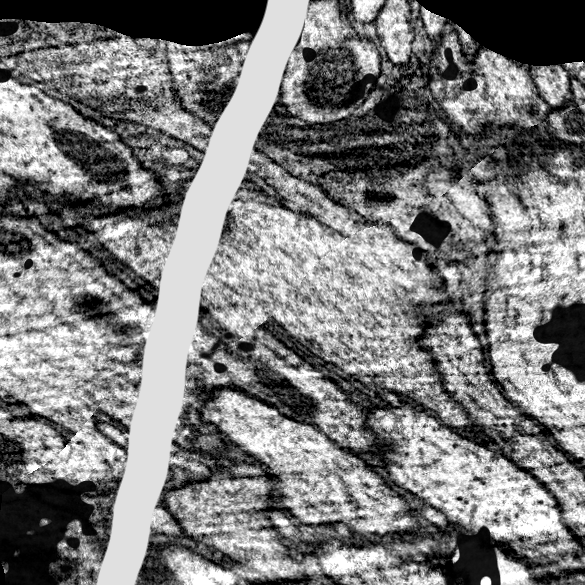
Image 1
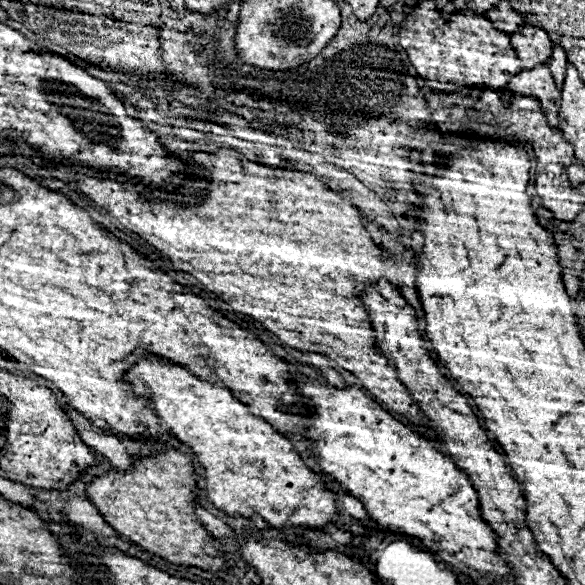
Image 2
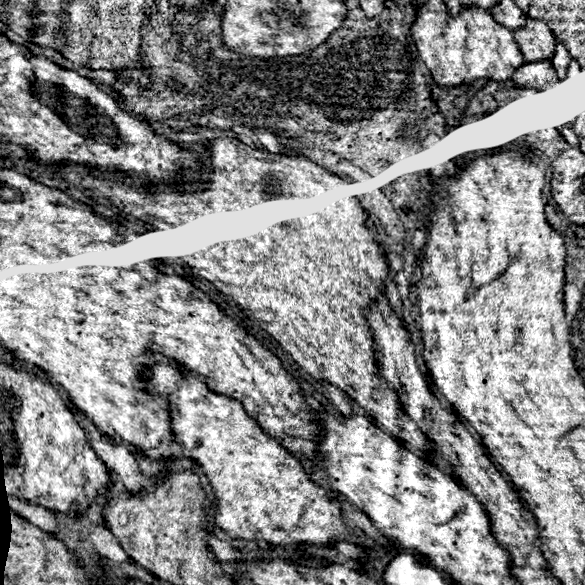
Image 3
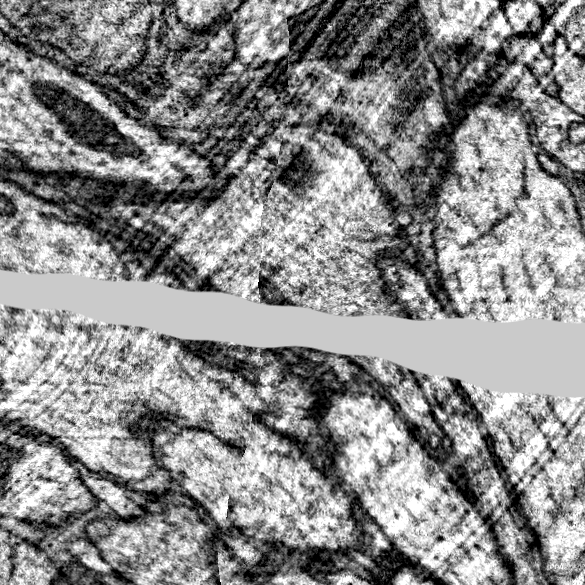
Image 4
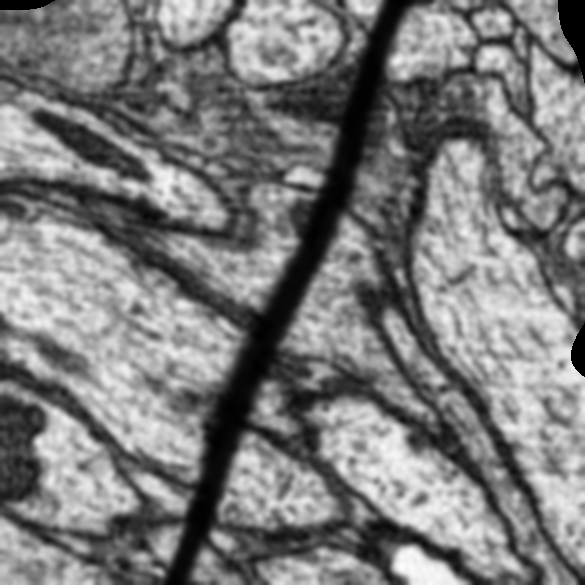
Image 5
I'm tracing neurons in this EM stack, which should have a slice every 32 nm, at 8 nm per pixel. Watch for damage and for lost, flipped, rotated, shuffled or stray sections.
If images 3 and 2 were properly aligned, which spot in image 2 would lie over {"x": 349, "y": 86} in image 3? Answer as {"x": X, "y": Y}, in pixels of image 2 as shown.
{"x": 345, "y": 95}

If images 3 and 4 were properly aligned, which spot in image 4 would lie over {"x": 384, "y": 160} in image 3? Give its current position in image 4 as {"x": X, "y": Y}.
{"x": 390, "y": 122}

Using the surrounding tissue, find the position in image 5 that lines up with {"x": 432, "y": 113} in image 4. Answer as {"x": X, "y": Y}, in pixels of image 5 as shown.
{"x": 394, "y": 147}

